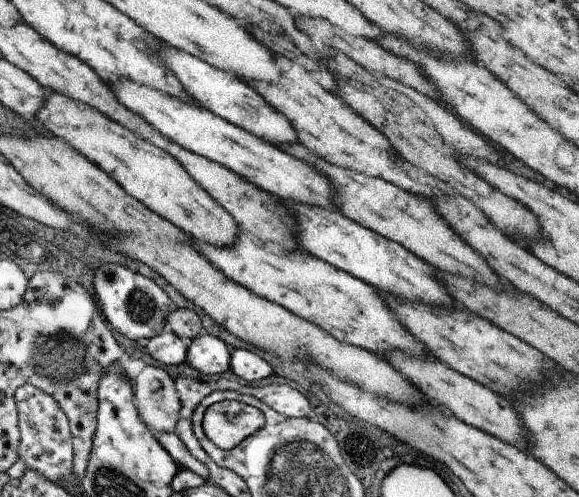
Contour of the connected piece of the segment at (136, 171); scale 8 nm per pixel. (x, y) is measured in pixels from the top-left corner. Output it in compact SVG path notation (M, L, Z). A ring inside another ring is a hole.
M45 88L45 92L45 107L38 110L33 118L38 120L48 133L64 140L89 162L96 163L133 198L140 200L150 211L173 223L192 238L222 247L237 242L240 233L237 220L193 179L172 154L154 146L88 104L76 102L50 88Z

